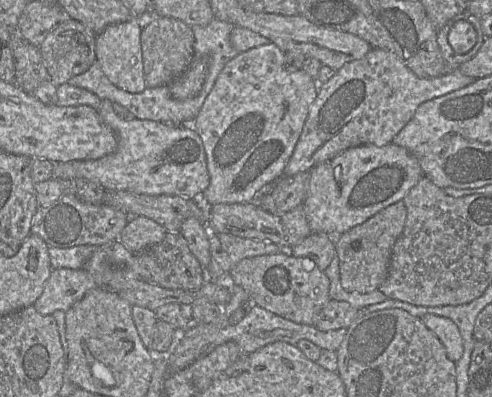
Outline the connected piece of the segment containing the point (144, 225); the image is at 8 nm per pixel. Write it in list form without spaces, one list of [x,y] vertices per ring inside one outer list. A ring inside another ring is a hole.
[[[145,216],[131,217],[122,230],[119,240],[133,253],[143,250],[163,241],[167,230]]]

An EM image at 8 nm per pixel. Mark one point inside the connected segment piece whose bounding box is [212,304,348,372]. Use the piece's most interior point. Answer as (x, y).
(259, 327)

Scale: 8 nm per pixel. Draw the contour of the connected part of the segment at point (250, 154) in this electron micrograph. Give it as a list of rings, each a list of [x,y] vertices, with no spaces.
[[[272,42],[258,46],[239,53],[231,59],[219,73],[211,92],[206,97],[197,117],[191,123],[192,127],[202,139],[207,169],[210,176],[210,184],[201,195],[201,201],[207,206],[215,204],[248,203],[257,201],[262,191],[271,186],[283,175],[284,168],[293,154],[295,146],[303,130],[304,124],[309,114],[310,107],[315,101],[319,90],[317,81],[309,76],[302,69],[295,72],[288,72],[285,68],[285,52]]]

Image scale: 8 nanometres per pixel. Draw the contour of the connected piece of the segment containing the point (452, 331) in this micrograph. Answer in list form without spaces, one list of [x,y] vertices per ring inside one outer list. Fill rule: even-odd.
[[[425,314],[421,321],[444,345],[448,358],[454,363],[463,355],[463,340],[457,325],[449,318],[436,314]]]

